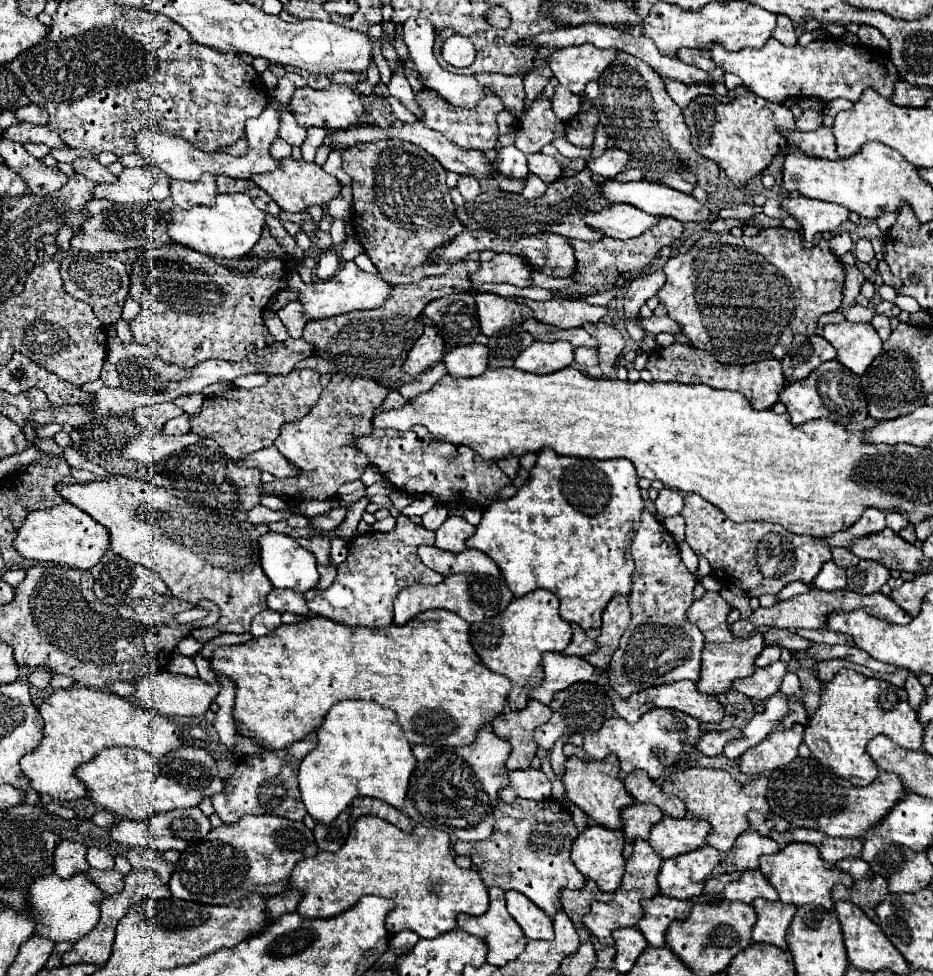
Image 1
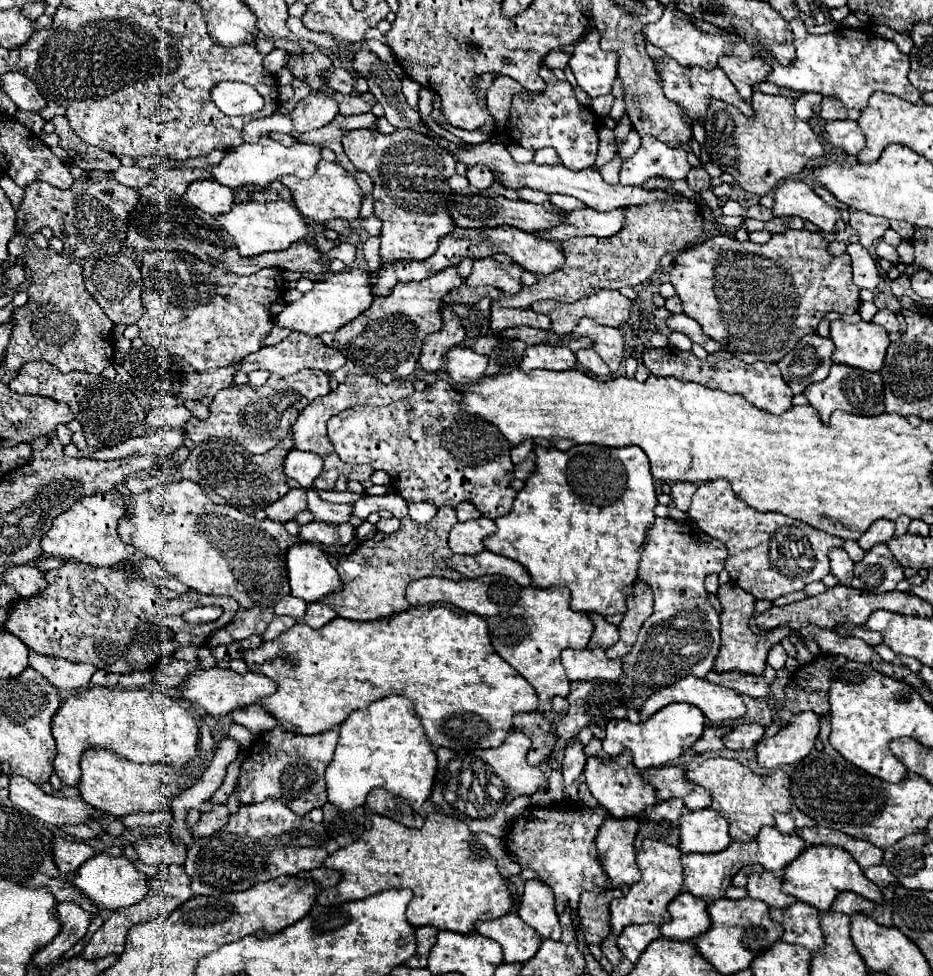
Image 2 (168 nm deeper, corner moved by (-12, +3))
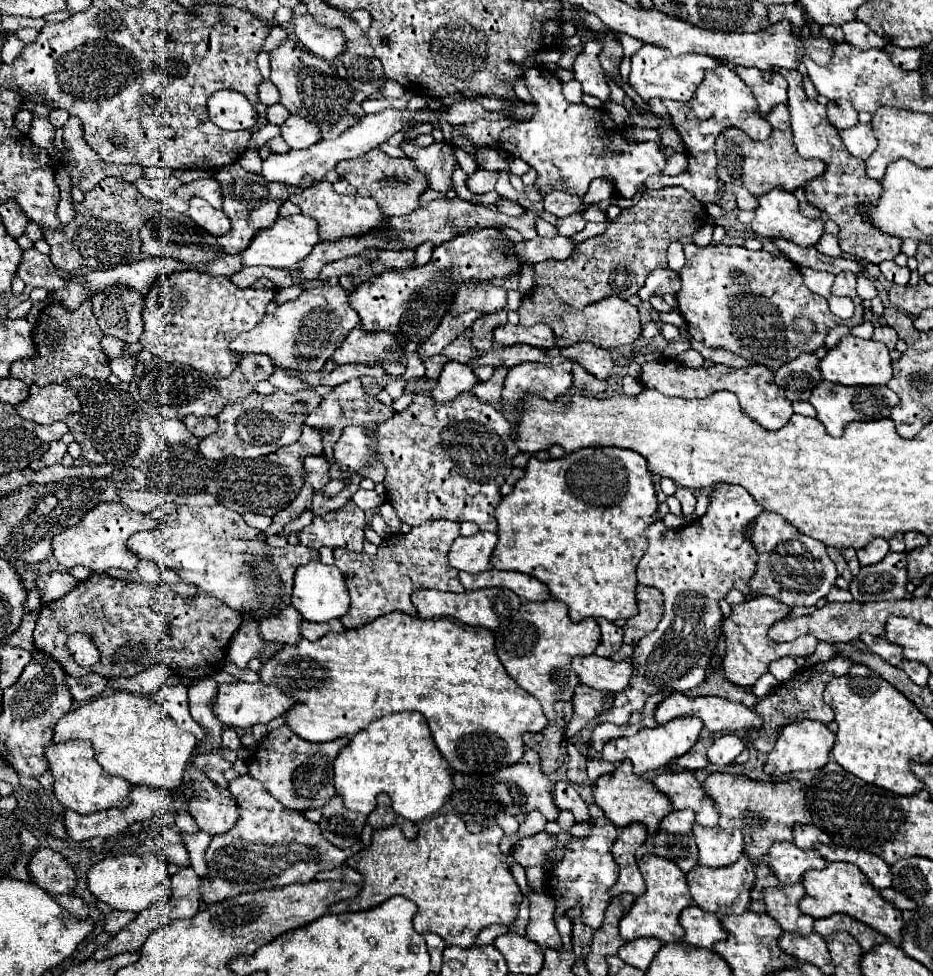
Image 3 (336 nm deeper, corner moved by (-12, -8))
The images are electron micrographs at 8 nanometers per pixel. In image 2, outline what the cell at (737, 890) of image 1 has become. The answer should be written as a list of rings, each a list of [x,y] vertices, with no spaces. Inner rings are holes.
[[[763,870],[763,872],[755,872],[749,876],[747,890],[749,890],[751,898],[763,900],[771,908],[787,908],[787,906],[795,904],[797,900],[793,896],[783,894],[781,884],[783,884],[783,870],[779,870],[779,872]]]

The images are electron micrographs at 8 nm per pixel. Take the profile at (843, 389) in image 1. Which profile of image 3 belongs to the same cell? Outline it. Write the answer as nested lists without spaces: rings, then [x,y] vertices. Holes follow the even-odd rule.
[[[821,381],[815,387],[815,391],[811,393],[809,403],[815,407],[817,419],[825,425],[827,433],[831,437],[839,437],[843,433],[845,425],[851,421],[877,421],[877,419],[889,417],[889,411],[899,403],[899,397],[889,387],[877,387],[877,385],[847,387],[841,383]]]

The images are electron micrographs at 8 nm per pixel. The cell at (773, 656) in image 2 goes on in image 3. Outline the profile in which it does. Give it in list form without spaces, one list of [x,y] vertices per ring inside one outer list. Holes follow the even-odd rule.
[[[783,657],[783,659],[777,659],[777,661],[769,663],[769,673],[781,683],[791,679],[795,675],[795,671],[797,671],[797,665],[791,657]]]

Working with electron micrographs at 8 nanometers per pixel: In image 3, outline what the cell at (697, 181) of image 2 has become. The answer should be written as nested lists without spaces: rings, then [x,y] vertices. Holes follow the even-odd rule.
[[[717,67],[715,71],[709,71],[705,75],[705,81],[697,87],[695,95],[687,103],[665,103],[673,127],[681,135],[687,157],[689,157],[689,169],[677,177],[651,177],[647,179],[645,187],[649,189],[661,189],[671,185],[681,185],[687,191],[693,193],[693,197],[701,203],[717,203],[725,211],[731,211],[737,207],[735,195],[725,193],[717,187],[717,175],[715,175],[715,139],[725,127],[739,127],[743,129],[753,141],[763,141],[771,135],[771,125],[765,123],[765,119],[757,111],[757,103],[749,91],[749,87],[737,77],[737,73],[729,67]]]

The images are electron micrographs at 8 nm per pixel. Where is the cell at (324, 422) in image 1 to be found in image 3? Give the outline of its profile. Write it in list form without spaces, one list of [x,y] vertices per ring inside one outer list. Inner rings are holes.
[[[351,379],[351,381],[347,381],[347,383],[339,385],[339,387],[335,387],[333,393],[325,395],[323,403],[321,403],[321,405],[311,413],[311,415],[307,415],[305,425],[313,427],[313,429],[317,429],[317,431],[321,433],[321,439],[323,439],[323,455],[325,455],[325,457],[329,459],[329,463],[331,463],[331,471],[329,471],[331,479],[343,479],[343,477],[345,477],[343,471],[339,471],[339,469],[335,467],[335,463],[331,461],[333,455],[331,455],[331,451],[329,451],[329,443],[335,443],[335,439],[339,439],[343,427],[347,427],[347,425],[357,425],[357,423],[361,423],[359,419],[365,419],[365,425],[371,427],[373,423],[387,421],[387,419],[391,419],[393,415],[395,415],[393,407],[383,405],[377,397],[367,395],[367,393],[363,391],[359,379]]]

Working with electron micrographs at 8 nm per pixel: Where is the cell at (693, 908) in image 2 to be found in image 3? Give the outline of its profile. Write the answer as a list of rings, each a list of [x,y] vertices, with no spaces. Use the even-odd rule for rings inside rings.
[[[691,905],[687,909],[681,911],[679,923],[685,931],[683,935],[683,943],[693,945],[693,947],[705,947],[711,949],[713,943],[723,941],[727,935],[721,929],[719,917],[715,913],[707,913],[701,911],[699,907]]]

